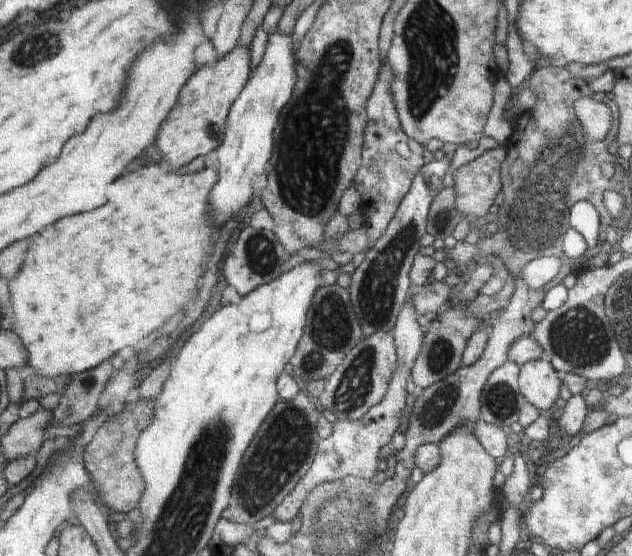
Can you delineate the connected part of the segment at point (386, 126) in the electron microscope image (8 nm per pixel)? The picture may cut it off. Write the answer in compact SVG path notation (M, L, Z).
M387 61L379 71L378 83L367 101L367 129L364 129L364 144L359 172L352 185L362 199L359 214L363 216L362 229L366 231L368 245L373 246L385 233L400 201L408 193L414 177L424 167L424 147L402 130L398 112L391 94L391 83L395 75Z

